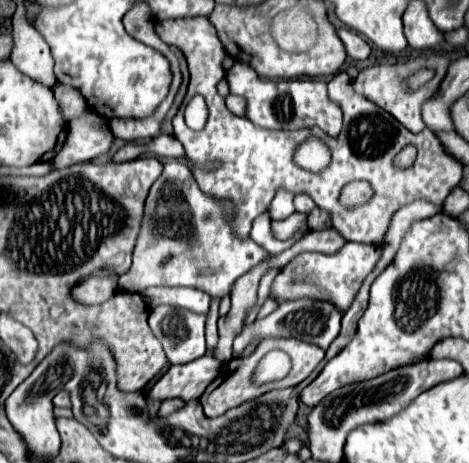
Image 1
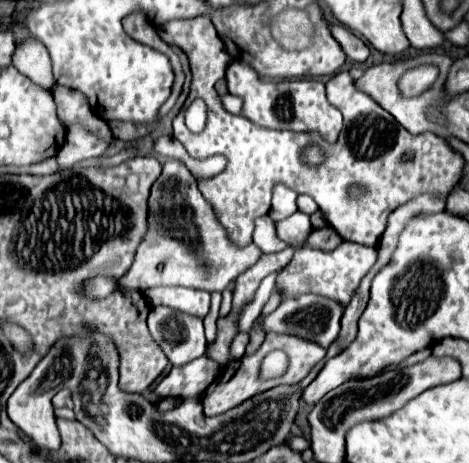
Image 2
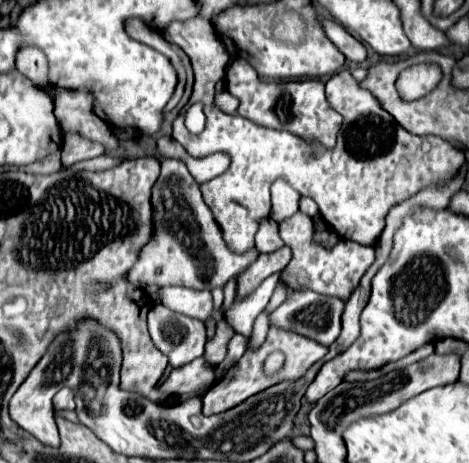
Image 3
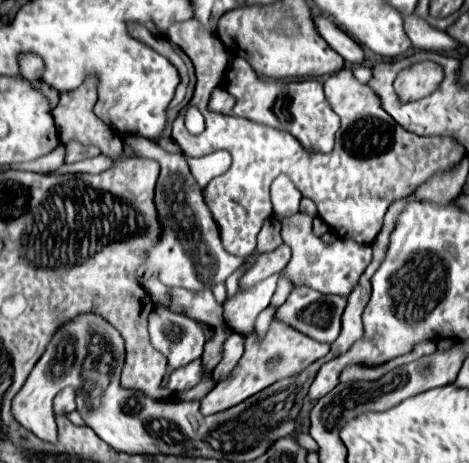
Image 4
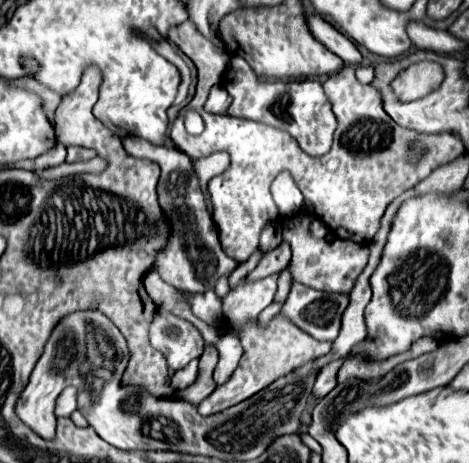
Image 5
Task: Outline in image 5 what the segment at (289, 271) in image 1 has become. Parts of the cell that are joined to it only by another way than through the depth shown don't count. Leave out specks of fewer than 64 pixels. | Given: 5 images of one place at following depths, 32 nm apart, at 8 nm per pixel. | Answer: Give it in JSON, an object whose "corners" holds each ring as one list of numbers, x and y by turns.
{"corners":[[300,212,284,220,282,228,282,238,292,246,292,260,288,264,288,270,292,274,294,282,302,282,314,290,322,292,338,292,338,294,348,294,368,264,370,250,364,244,356,244,352,240,340,240,336,238,332,244,326,240,318,240,310,234,310,218,308,214]]}

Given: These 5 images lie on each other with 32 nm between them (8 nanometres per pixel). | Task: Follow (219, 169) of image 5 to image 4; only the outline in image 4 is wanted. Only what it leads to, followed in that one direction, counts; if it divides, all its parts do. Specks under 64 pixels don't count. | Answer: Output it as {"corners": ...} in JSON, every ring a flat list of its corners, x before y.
{"corners":[[217,151,201,158,186,156,186,159,201,189,210,180,226,172,231,165,231,156,226,151]]}

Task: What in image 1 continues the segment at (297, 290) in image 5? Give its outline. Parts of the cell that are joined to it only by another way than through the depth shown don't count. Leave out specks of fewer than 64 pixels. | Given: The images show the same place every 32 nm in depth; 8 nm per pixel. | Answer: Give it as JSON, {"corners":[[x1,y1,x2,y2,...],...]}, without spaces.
{"corners":[[308,298,294,300,294,302,284,302,270,316,246,324,244,330,234,340,234,352,236,354,242,352,256,338,258,340,266,340,266,338,296,338,296,340,302,340,302,342,308,342,308,344,314,344,314,346,326,350,332,344,332,340,338,336,338,332,340,332,340,320,342,320,340,310,336,306,332,306,332,304,328,304,328,302,308,300]]}

